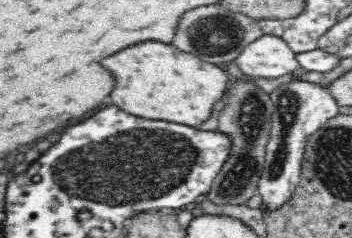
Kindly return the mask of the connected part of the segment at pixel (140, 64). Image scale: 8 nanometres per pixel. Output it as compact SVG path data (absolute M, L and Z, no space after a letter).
M140 42L136 46L128 46L110 58L104 58L104 68L110 70L116 80L110 94L112 104L120 106L128 114L148 120L197 128L208 120L212 106L223 99L230 78L224 66L200 60L172 44L162 42Z

